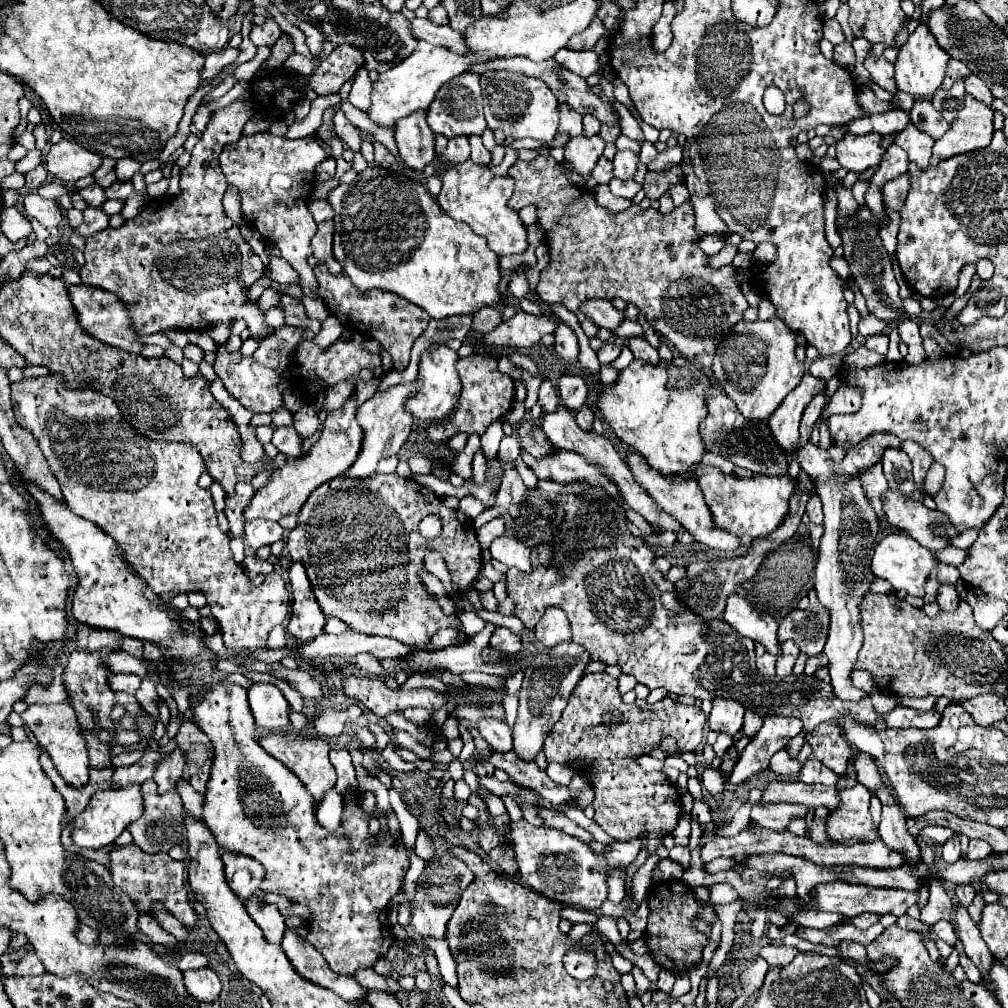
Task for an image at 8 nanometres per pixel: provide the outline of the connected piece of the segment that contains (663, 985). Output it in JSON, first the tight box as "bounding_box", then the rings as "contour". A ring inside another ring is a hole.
{"bounding_box":[658,971,676,993],"contour":[[[660,971],[660,979],[658,979],[658,989],[660,991],[664,991],[664,993],[670,993],[672,991],[672,987],[674,987],[674,981],[676,981],[676,977],[670,973],[670,971]]]}

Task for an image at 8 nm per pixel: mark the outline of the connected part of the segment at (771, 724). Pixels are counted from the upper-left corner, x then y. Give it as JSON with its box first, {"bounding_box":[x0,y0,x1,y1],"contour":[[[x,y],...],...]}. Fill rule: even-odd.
{"bounding_box":[728,715,802,785],"contour":[[[768,715],[762,729],[752,737],[752,741],[742,751],[740,761],[734,765],[734,771],[728,777],[728,785],[740,785],[758,771],[768,769],[770,757],[788,745],[792,737],[802,731],[802,719],[788,719],[778,715]]]}

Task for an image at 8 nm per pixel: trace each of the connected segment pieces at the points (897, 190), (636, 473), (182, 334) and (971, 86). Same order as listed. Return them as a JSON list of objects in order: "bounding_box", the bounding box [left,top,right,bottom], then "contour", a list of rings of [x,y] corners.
[{"bounding_box":[884,175,910,219],"contour":[[[900,175],[900,179],[886,183],[886,187],[884,187],[884,215],[886,215],[886,219],[890,217],[892,211],[900,211],[900,207],[904,207],[908,189],[910,189],[908,175]]]},{"bounding_box":[626,451,740,553],"contour":[[[628,451],[626,455],[626,463],[632,471],[632,477],[636,483],[640,483],[642,489],[646,489],[648,495],[652,495],[652,499],[658,503],[658,507],[662,511],[668,511],[674,519],[678,519],[682,523],[682,527],[692,533],[692,537],[698,543],[704,543],[712,549],[720,549],[724,553],[734,553],[740,547],[740,537],[728,535],[726,531],[720,531],[714,523],[712,523],[712,515],[708,511],[708,505],[704,503],[704,495],[696,483],[696,479],[686,477],[682,473],[678,475],[664,475],[662,471],[656,471],[654,467],[648,465],[648,461],[642,455],[636,455],[634,451]]]},{"bounding_box":[164,329,189,349],"contour":[[[174,329],[169,330],[164,334],[172,341],[173,344],[177,345],[182,349],[189,343],[187,331]]]},{"bounding_box":[964,73,992,105],"contour":[[[970,73],[970,75],[964,79],[964,83],[966,83],[966,93],[970,93],[972,97],[984,101],[986,105],[992,103],[992,93],[990,93],[990,89],[984,85],[984,81],[982,81],[978,75]]]}]

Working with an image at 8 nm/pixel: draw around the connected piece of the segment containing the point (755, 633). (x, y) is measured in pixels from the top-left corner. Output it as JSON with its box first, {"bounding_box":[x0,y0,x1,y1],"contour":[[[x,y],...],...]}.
{"bounding_box":[722,595,780,655],"contour":[[[728,595],[722,619],[730,623],[740,635],[760,641],[768,653],[778,655],[780,647],[776,641],[776,629],[778,629],[776,619],[766,611],[754,607],[748,599],[742,599],[738,595]]]}

